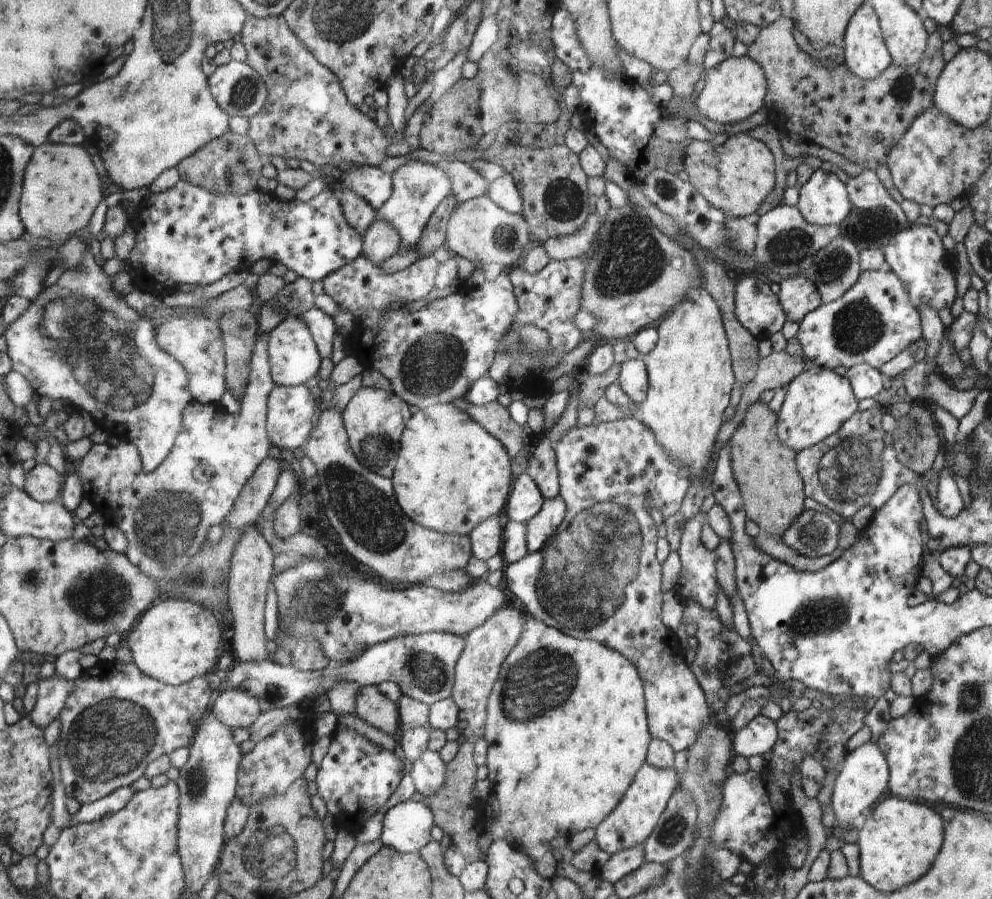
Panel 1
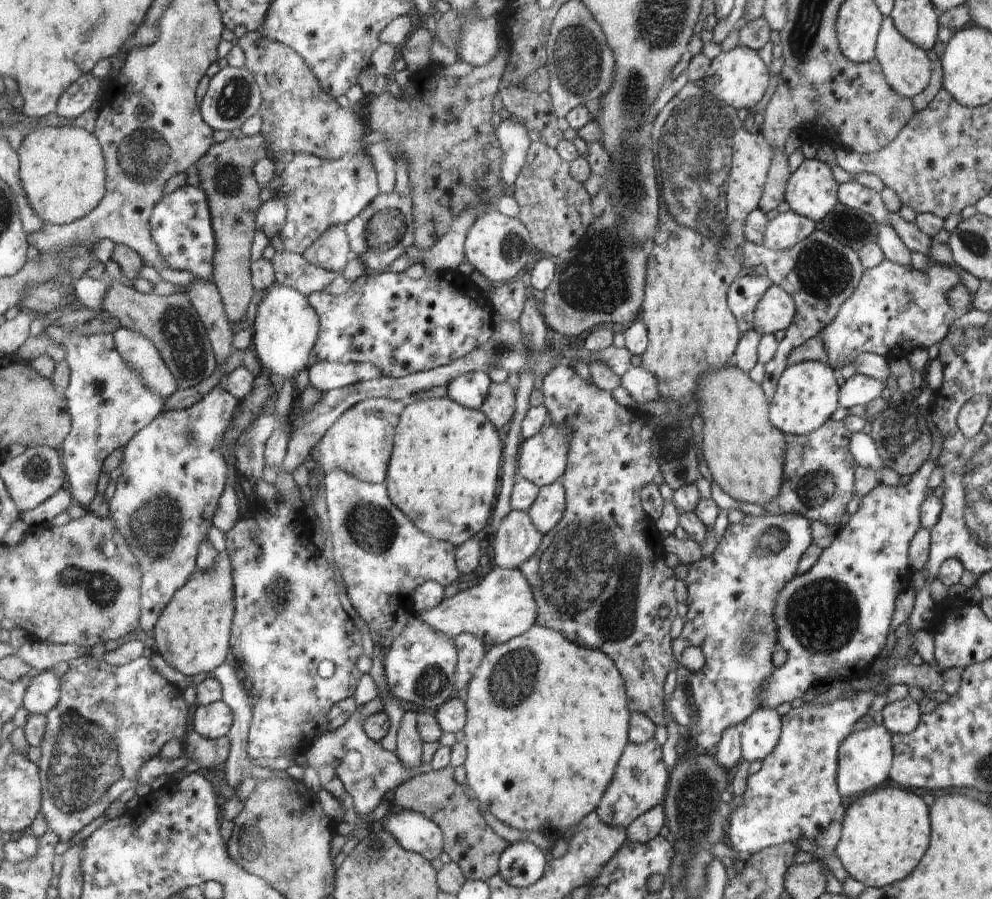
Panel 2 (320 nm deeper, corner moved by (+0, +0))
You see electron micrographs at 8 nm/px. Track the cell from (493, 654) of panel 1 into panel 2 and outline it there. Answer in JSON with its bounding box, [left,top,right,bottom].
[453,633,487,692]

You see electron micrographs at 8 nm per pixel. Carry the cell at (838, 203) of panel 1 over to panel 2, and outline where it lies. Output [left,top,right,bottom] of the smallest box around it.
[785,159,839,223]

